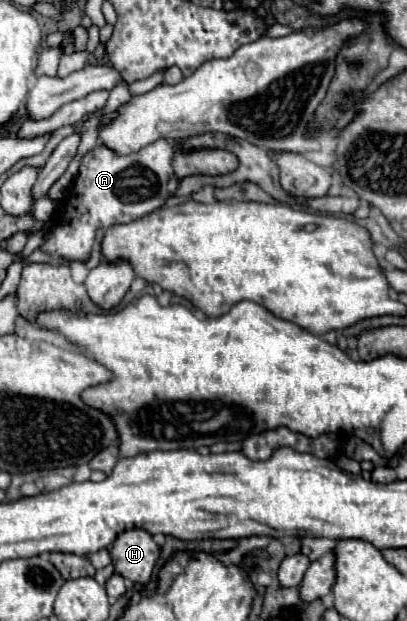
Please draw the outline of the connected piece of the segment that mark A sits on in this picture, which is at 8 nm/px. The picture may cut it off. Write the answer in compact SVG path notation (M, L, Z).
M160 138L146 148L132 154L116 154L104 144L90 150L80 164L80 172L74 180L74 188L68 194L66 206L60 206L58 216L52 220L54 236L50 236L42 250L48 254L60 254L66 260L86 260L92 244L94 232L98 228L110 228L116 224L130 222L130 218L142 218L166 204L166 200L176 192L180 180L174 174L174 144Z

